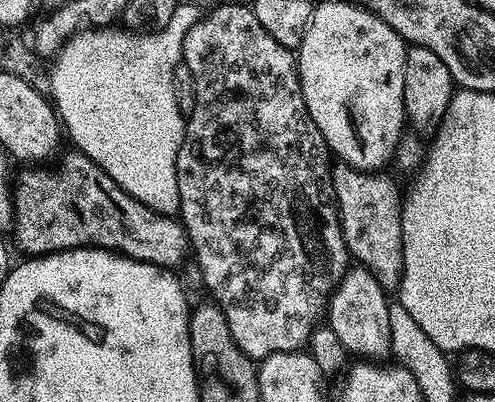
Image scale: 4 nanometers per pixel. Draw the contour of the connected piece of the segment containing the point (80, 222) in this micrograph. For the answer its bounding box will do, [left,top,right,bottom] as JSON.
[32,154,190,269]

